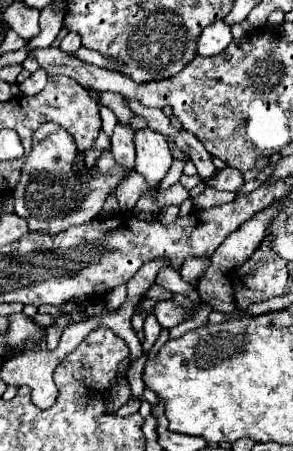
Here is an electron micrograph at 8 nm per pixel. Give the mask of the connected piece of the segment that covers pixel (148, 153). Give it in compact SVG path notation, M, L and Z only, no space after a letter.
M145 127L135 131L135 171L141 173L149 183L159 183L171 167L171 151L167 139Z

